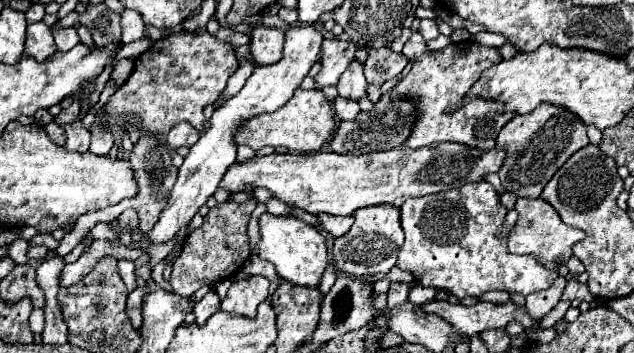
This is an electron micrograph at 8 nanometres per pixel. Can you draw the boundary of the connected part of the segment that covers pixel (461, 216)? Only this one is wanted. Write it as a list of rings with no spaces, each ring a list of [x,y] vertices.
[[[488,181],[470,183],[468,187],[462,187],[462,189],[452,189],[452,191],[444,191],[444,193],[408,199],[400,207],[400,213],[402,213],[400,223],[406,233],[406,241],[398,253],[396,265],[402,271],[412,273],[416,283],[422,287],[444,289],[450,295],[456,295],[458,299],[464,299],[468,295],[480,297],[492,289],[530,295],[530,293],[548,289],[552,285],[552,281],[558,277],[558,271],[546,269],[544,265],[540,265],[540,261],[534,255],[512,255],[506,249],[508,237],[498,237],[498,231],[504,225],[504,217],[508,211],[500,203],[496,189]]]

